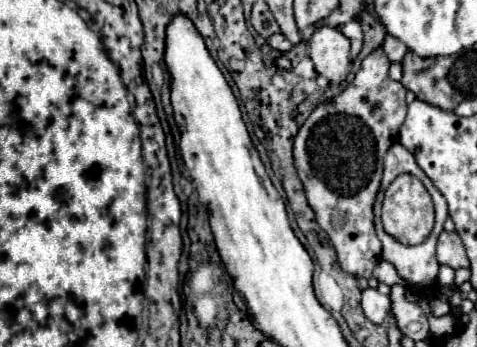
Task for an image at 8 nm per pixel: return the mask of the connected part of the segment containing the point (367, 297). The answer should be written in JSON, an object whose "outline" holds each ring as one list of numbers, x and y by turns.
{"outline":[[376,289,362,291,362,311,372,323,382,323,384,317,392,311,390,295,382,295]]}

